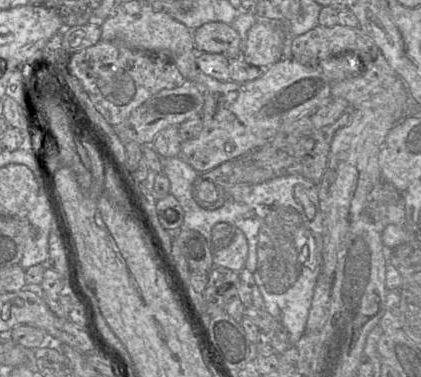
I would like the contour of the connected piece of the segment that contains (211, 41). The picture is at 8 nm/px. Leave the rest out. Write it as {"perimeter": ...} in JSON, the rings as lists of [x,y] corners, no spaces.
{"perimeter":[[[207,22],[192,33],[197,52],[220,53],[230,61],[242,57],[242,39],[231,24]]]}

